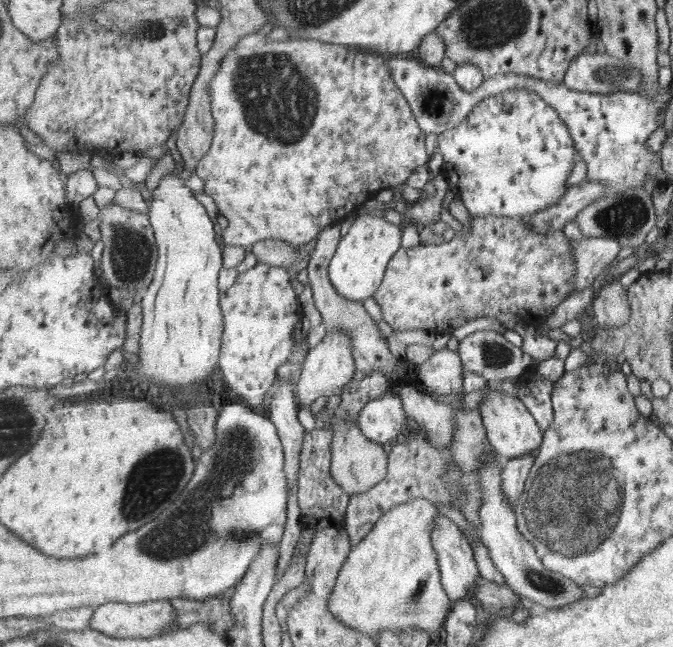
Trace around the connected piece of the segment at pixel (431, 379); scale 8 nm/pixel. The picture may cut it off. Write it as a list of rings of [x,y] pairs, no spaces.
[[[446,348],[434,351],[418,367],[419,380],[431,393],[447,395],[449,399],[463,399],[465,368],[459,351]]]

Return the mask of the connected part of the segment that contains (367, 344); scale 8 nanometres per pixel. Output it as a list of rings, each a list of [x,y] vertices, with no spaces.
[[[339,222],[325,228],[315,240],[315,246],[312,257],[307,267],[308,282],[313,292],[313,298],[316,308],[322,317],[322,324],[325,325],[327,333],[346,333],[353,342],[353,352],[355,352],[355,362],[357,369],[365,375],[377,372],[385,372],[388,377],[391,372],[395,372],[397,368],[401,368],[405,364],[406,359],[399,359],[389,348],[389,340],[385,338],[385,334],[381,332],[381,328],[377,326],[374,317],[365,312],[363,303],[357,303],[355,300],[349,300],[345,296],[341,296],[330,278],[330,263],[337,253],[341,239],[341,226]]]

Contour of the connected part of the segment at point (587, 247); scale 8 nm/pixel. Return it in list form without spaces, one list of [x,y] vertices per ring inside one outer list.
[[[582,237],[571,238],[571,253],[576,263],[575,293],[589,288],[595,284],[595,276],[607,270],[613,263],[617,254],[621,252],[621,246],[615,238]]]

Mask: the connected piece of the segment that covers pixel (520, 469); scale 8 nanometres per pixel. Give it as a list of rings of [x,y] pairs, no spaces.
[[[535,454],[513,458],[502,469],[503,494],[505,494],[505,502],[509,506],[517,508],[520,496],[525,492],[525,487],[527,487],[527,479],[529,479],[531,470],[534,468],[535,459]]]

